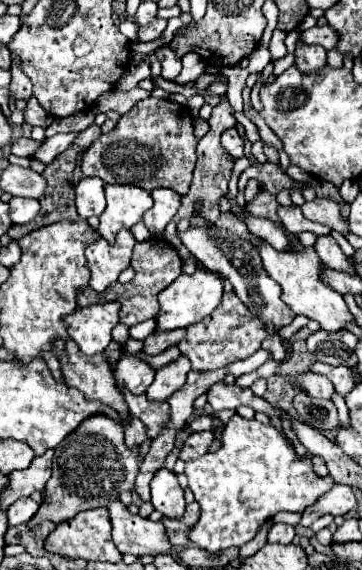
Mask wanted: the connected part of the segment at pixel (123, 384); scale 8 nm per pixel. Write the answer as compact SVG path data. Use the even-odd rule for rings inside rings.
M135 356L121 358L111 372L113 372L117 388L121 392L129 390L135 396L145 394L145 390L149 388L149 384L153 382L153 376L155 376L155 370Z

